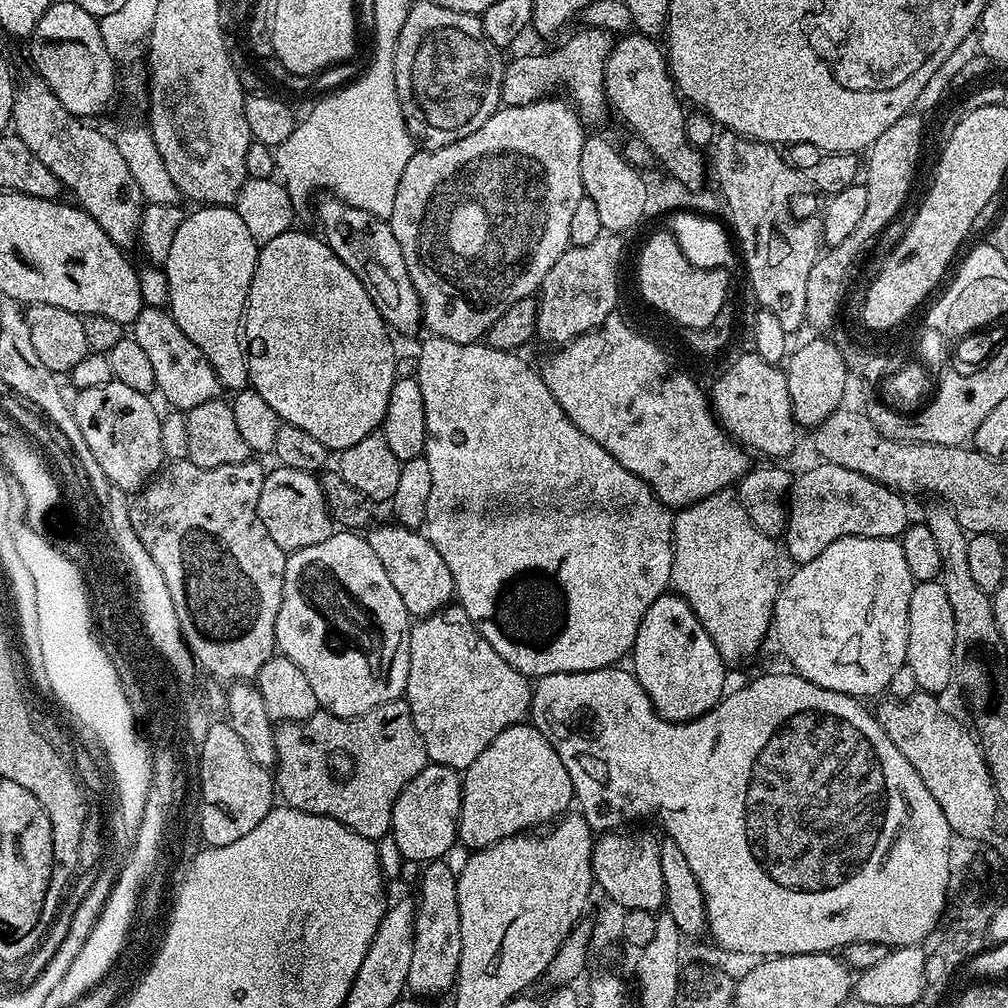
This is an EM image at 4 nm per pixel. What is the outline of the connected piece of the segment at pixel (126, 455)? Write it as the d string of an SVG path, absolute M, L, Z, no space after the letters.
M115 382L94 386L94 390L79 390L75 395L72 412L111 486L129 494L141 491L166 460L162 450L161 413L156 412L145 393Z

